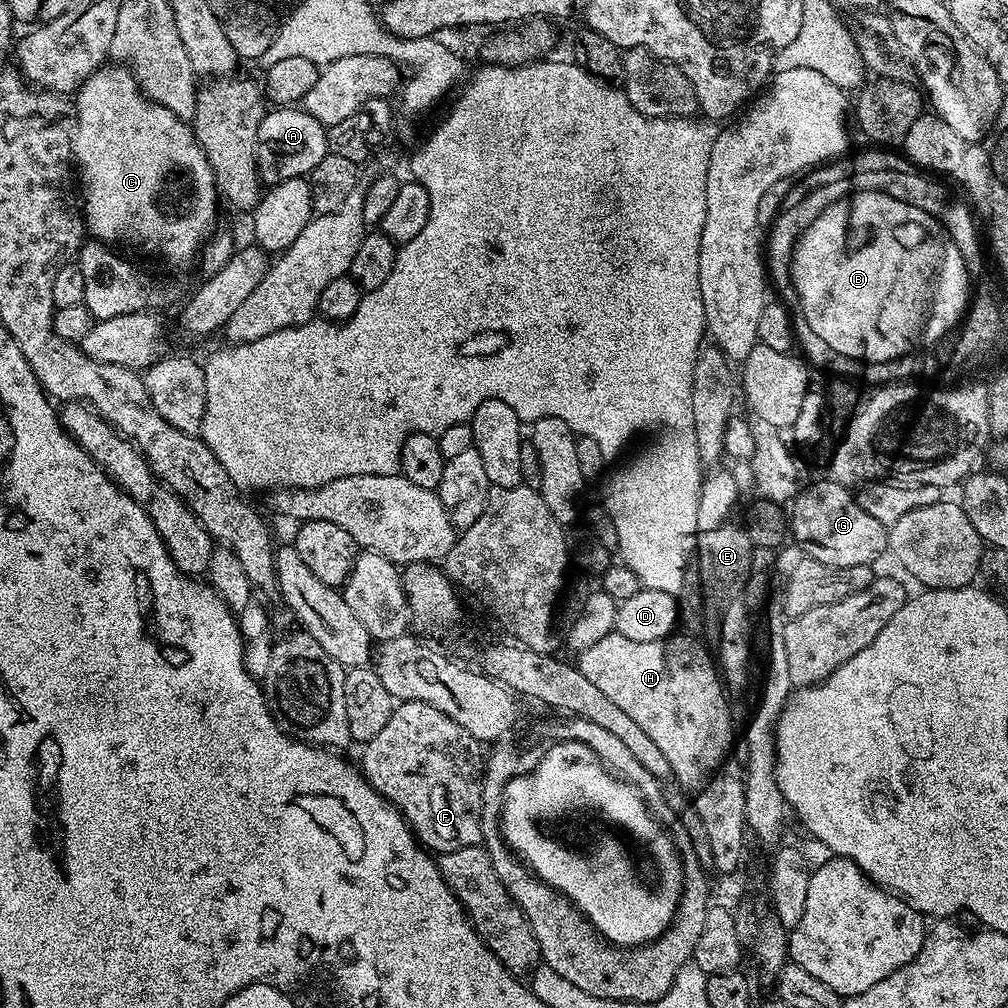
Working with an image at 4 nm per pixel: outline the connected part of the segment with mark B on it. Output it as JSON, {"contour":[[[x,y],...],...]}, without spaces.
{"contour":[[[870,191],[856,192],[851,200],[852,205],[848,205],[847,199],[833,202],[826,210],[822,210],[822,214],[818,214],[818,218],[814,218],[814,222],[807,224],[801,231],[800,237],[796,239],[791,273],[795,299],[797,301],[800,299],[799,315],[804,316],[806,322],[810,322],[810,330],[814,330],[814,334],[818,334],[818,338],[822,338],[822,342],[826,342],[826,346],[830,346],[830,350],[834,350],[846,358],[863,360],[865,364],[890,362],[903,356],[911,356],[917,351],[916,343],[938,343],[952,327],[955,329],[961,323],[962,317],[970,307],[970,286],[968,290],[970,275],[964,265],[962,254],[958,252],[958,247],[955,246],[950,234],[944,230],[939,221],[916,206],[907,205],[898,198],[890,198],[890,194]]]}

